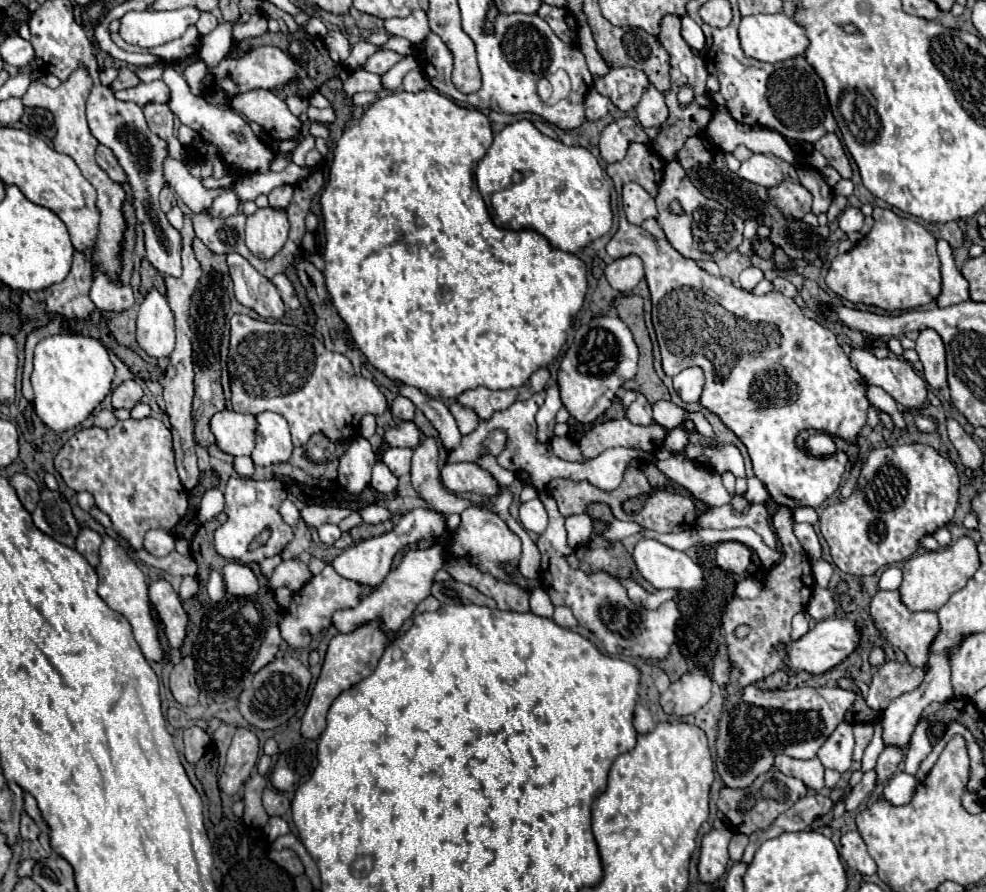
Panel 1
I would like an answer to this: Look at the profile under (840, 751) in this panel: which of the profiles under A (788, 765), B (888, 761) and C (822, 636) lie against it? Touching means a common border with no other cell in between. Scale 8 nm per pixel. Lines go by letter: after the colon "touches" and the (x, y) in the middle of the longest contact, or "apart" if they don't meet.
A: touches (821, 762)
B: apart
C: apart

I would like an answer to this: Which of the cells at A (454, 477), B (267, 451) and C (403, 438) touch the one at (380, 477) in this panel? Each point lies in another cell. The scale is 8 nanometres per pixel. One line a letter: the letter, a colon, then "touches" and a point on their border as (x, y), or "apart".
A: apart
B: apart
C: apart

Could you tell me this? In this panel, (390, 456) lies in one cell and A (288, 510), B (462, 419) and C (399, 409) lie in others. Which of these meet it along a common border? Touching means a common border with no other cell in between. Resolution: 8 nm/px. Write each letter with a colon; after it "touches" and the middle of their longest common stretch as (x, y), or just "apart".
A: apart
B: apart
C: apart

